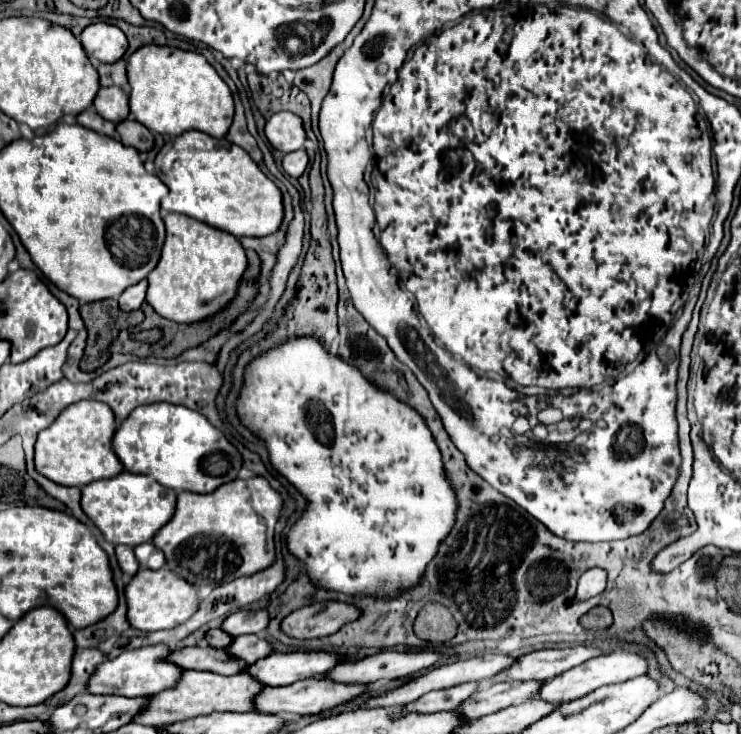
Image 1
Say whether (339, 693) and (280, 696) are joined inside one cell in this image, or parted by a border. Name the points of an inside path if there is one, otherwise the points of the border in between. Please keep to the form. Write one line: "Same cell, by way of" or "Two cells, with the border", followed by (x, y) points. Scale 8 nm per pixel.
Same cell, by way of (309, 698)

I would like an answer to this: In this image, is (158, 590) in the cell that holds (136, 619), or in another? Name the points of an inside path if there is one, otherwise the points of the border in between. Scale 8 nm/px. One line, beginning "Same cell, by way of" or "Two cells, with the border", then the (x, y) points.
Same cell, by way of (157, 602)

